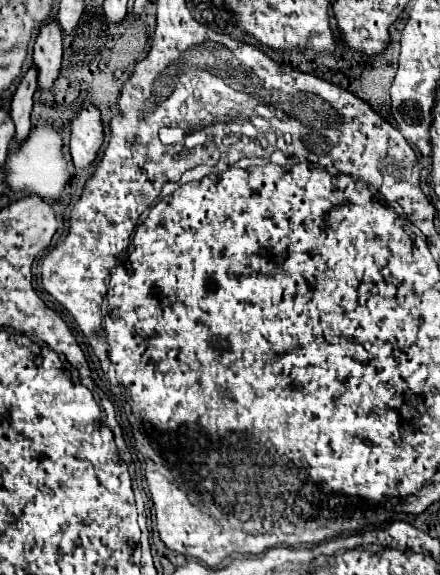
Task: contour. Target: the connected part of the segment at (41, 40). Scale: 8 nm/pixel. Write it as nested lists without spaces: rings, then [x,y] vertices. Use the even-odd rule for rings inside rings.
[[[49,22],[41,28],[33,48],[33,66],[37,68],[37,88],[41,92],[49,92],[53,88],[59,78],[61,62],[61,28],[57,28],[55,22]]]

